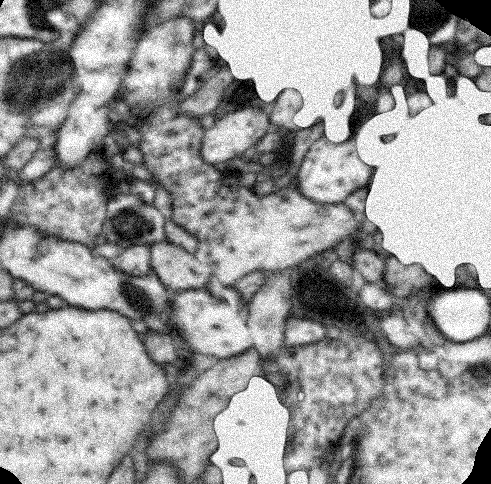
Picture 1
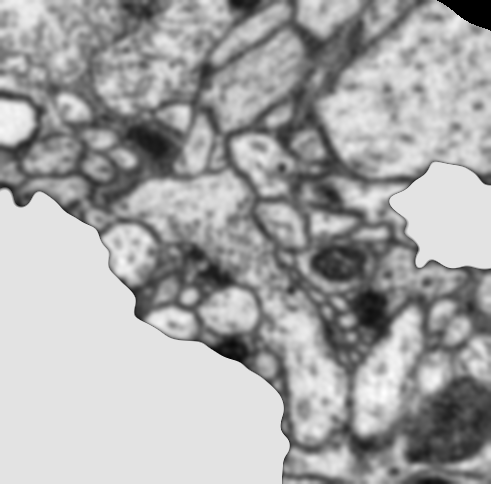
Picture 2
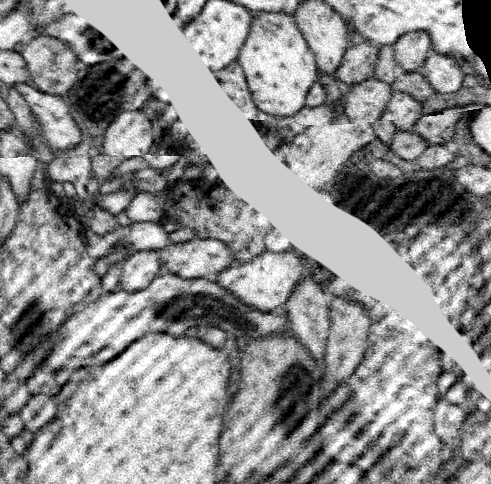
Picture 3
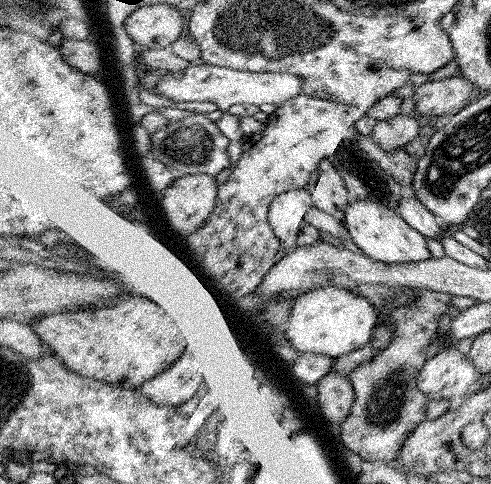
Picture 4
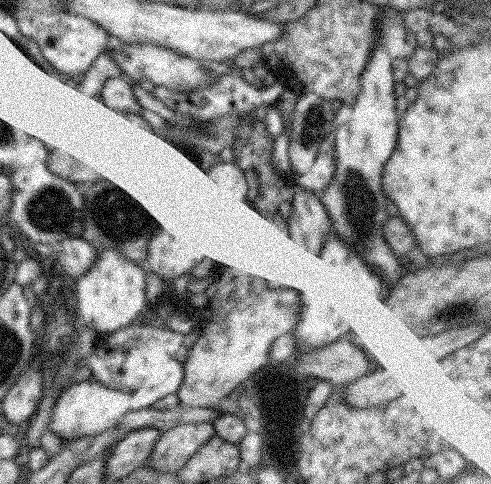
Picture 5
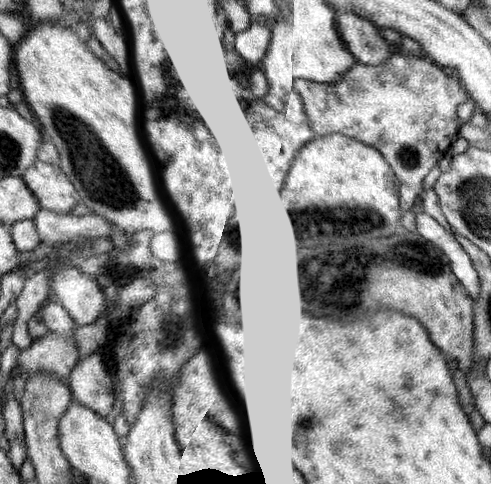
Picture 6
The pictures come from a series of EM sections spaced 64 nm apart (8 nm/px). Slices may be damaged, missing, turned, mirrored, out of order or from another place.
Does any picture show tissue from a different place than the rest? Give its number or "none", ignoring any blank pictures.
6

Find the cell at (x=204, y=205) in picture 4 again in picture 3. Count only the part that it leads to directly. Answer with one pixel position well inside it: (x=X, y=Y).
(x=197, y=256)

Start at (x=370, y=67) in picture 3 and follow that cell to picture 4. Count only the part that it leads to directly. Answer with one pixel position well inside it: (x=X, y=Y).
(x=337, y=399)

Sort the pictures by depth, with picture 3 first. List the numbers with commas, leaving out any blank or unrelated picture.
3, 5, 1, 2, 4

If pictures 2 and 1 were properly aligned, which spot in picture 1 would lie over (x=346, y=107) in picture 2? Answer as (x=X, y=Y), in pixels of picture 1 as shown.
(x=133, y=382)

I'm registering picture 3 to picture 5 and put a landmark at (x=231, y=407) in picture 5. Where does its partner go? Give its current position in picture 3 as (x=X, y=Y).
(x=377, y=150)

